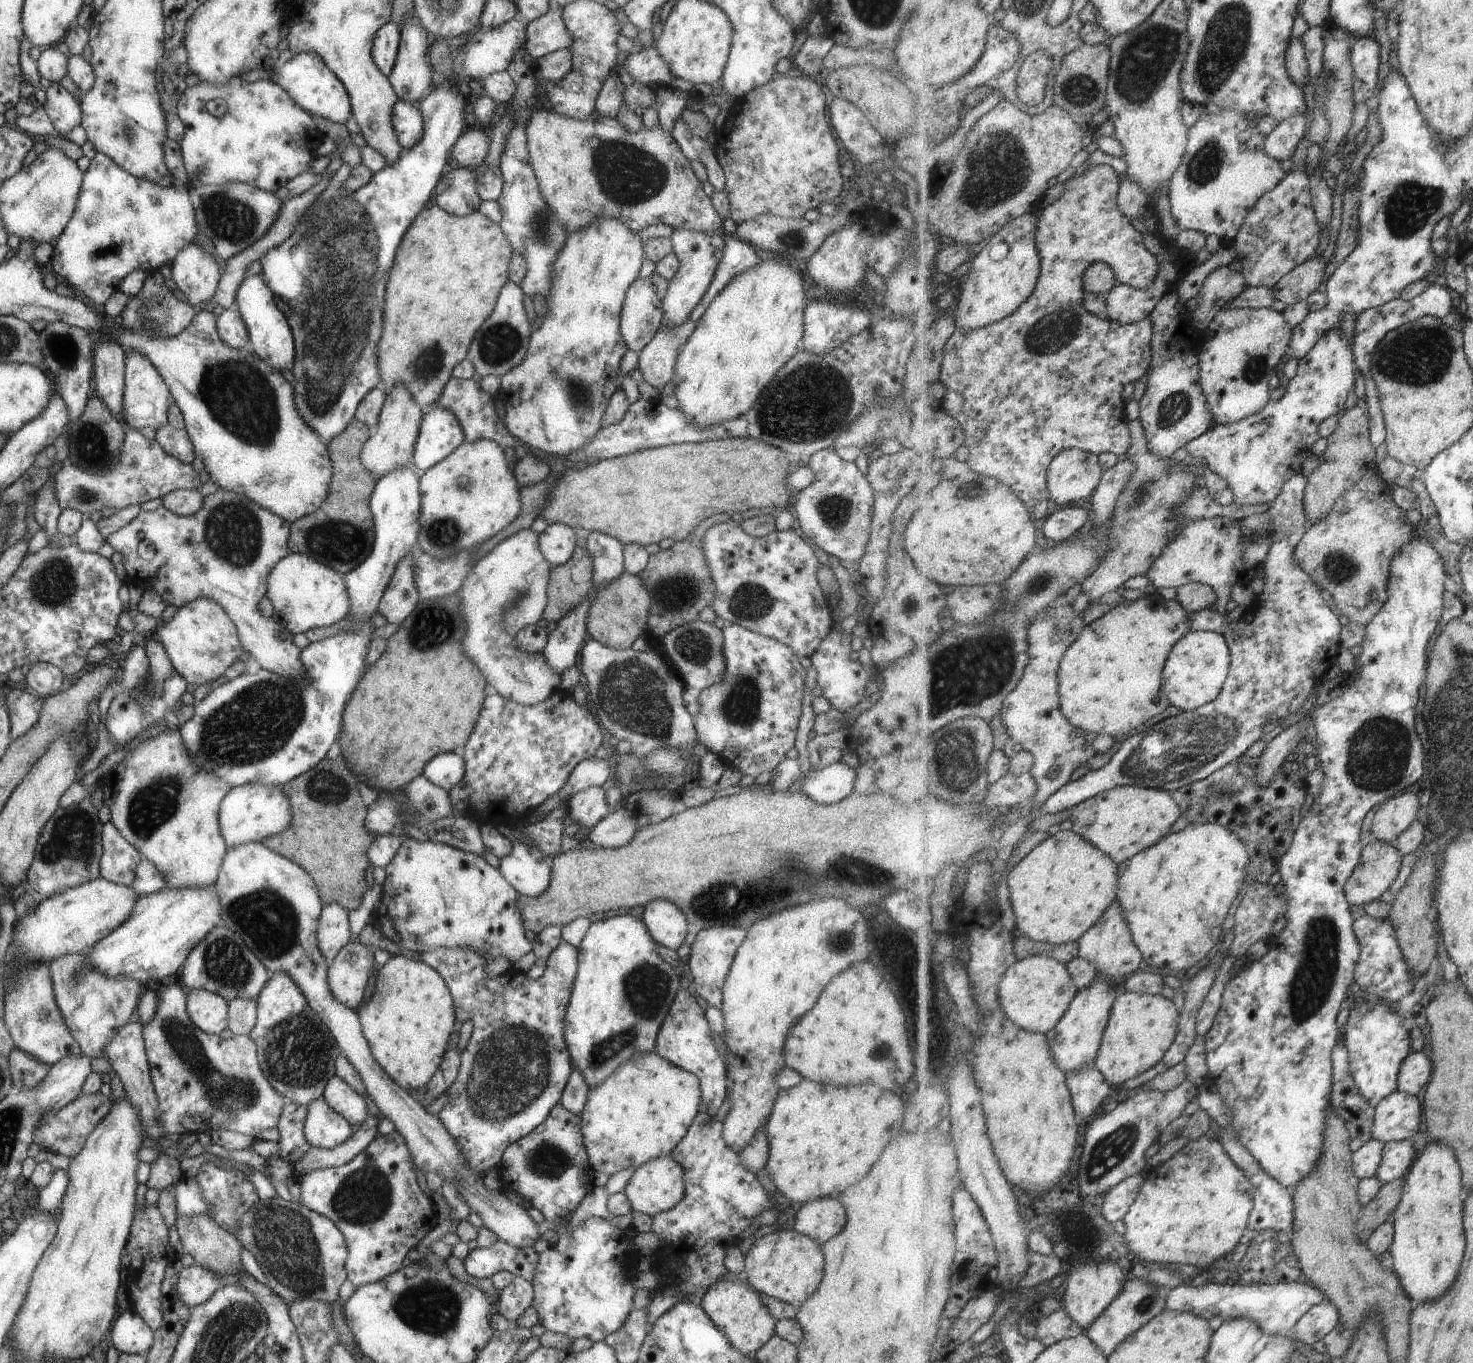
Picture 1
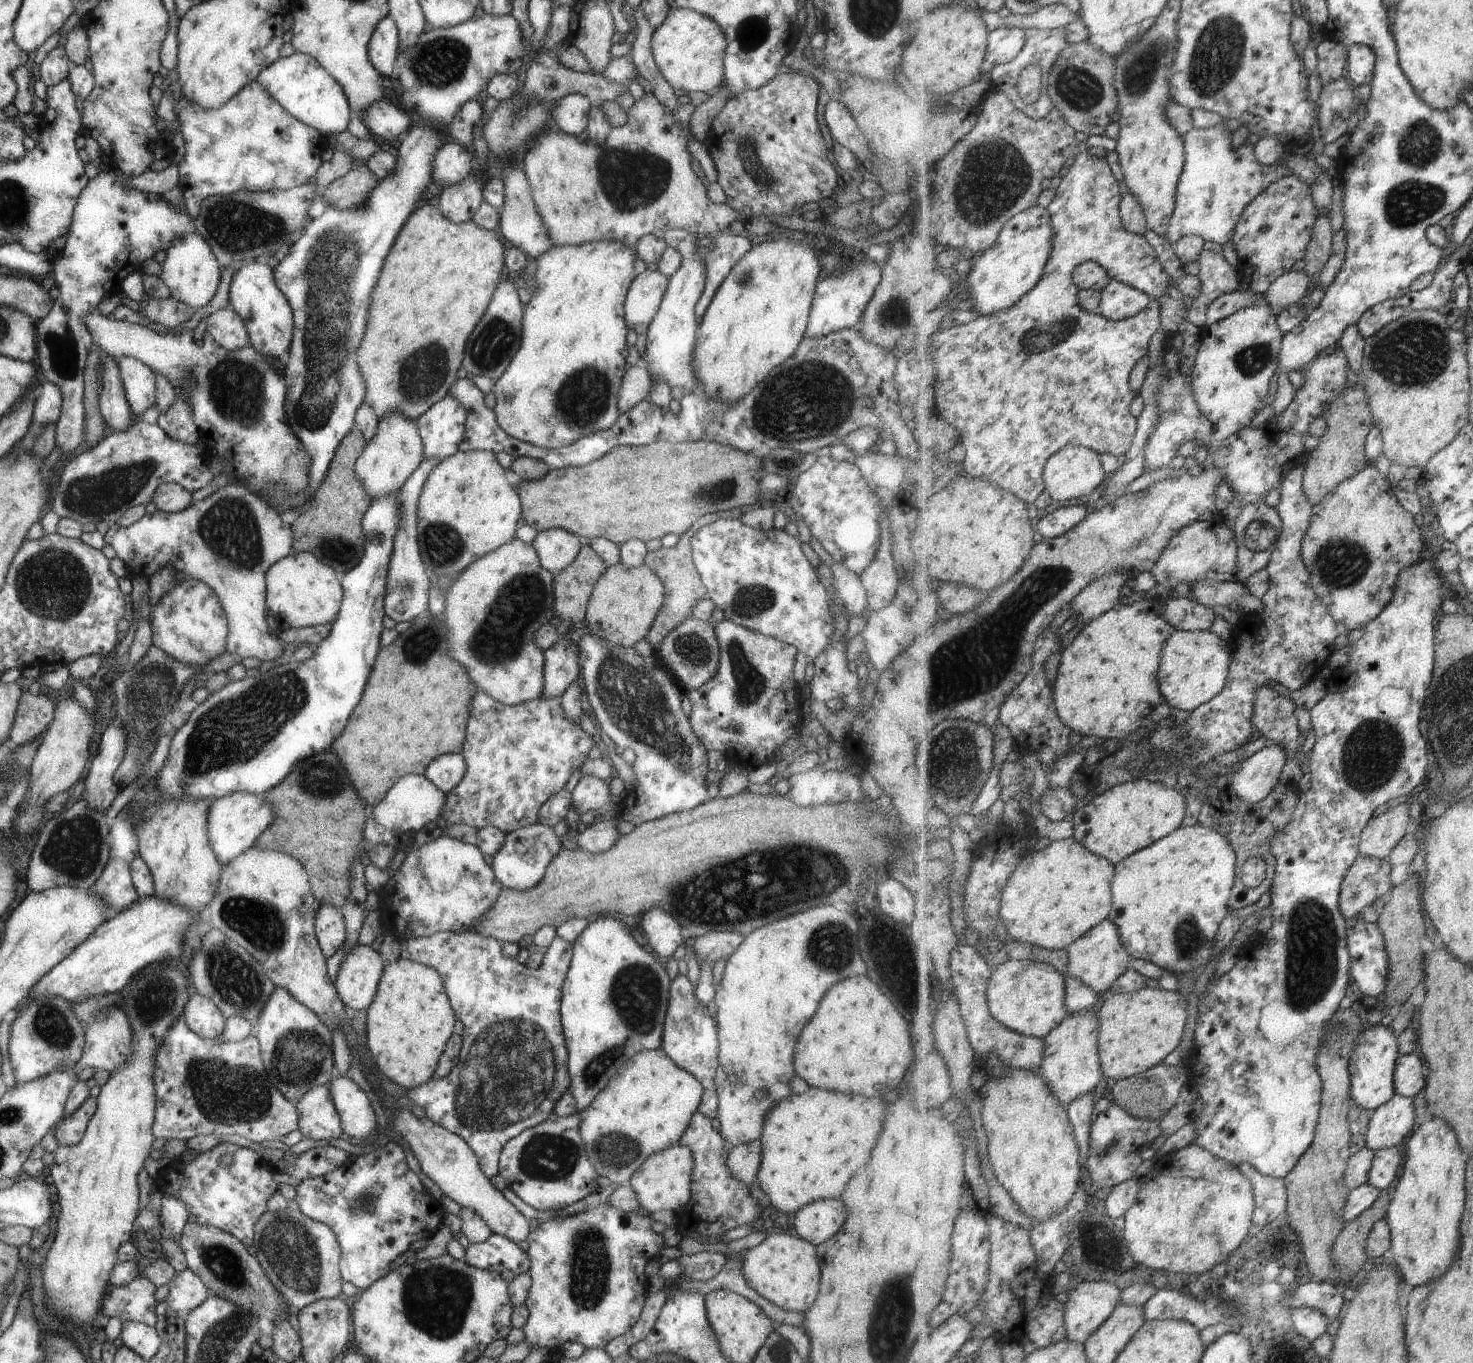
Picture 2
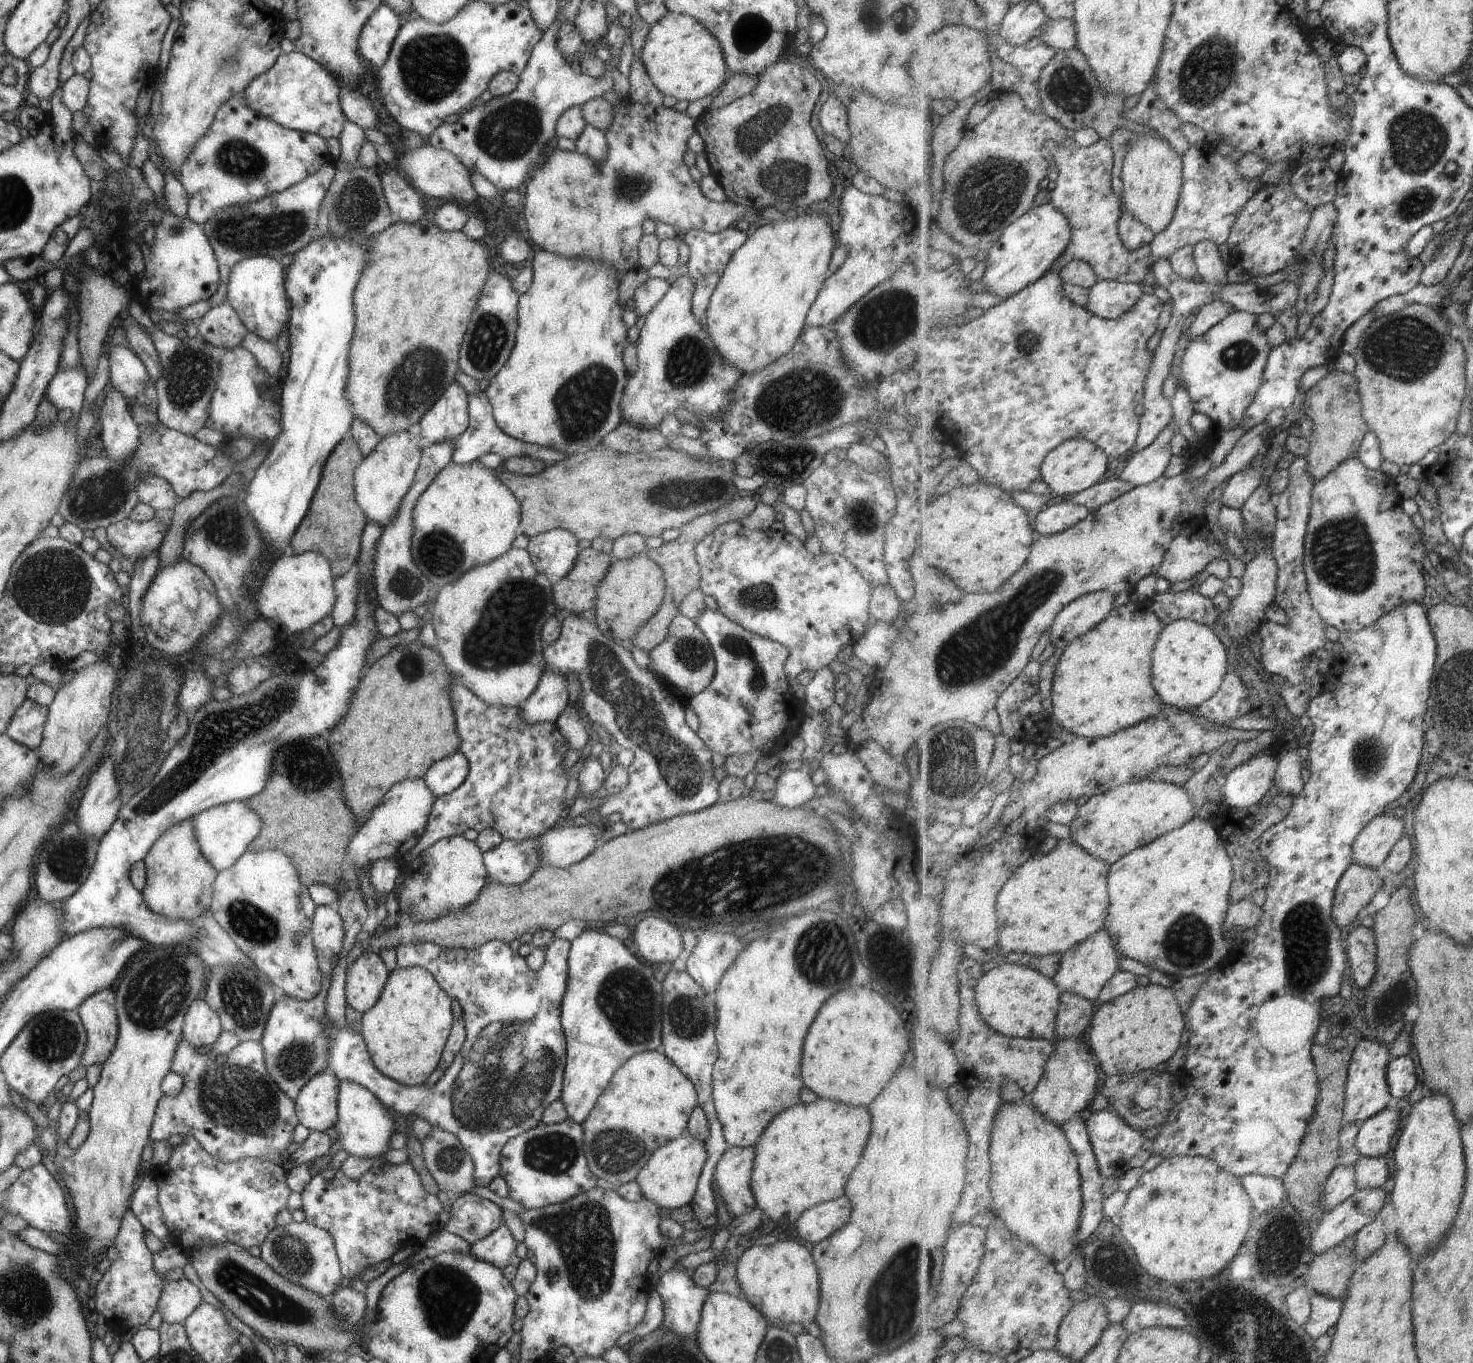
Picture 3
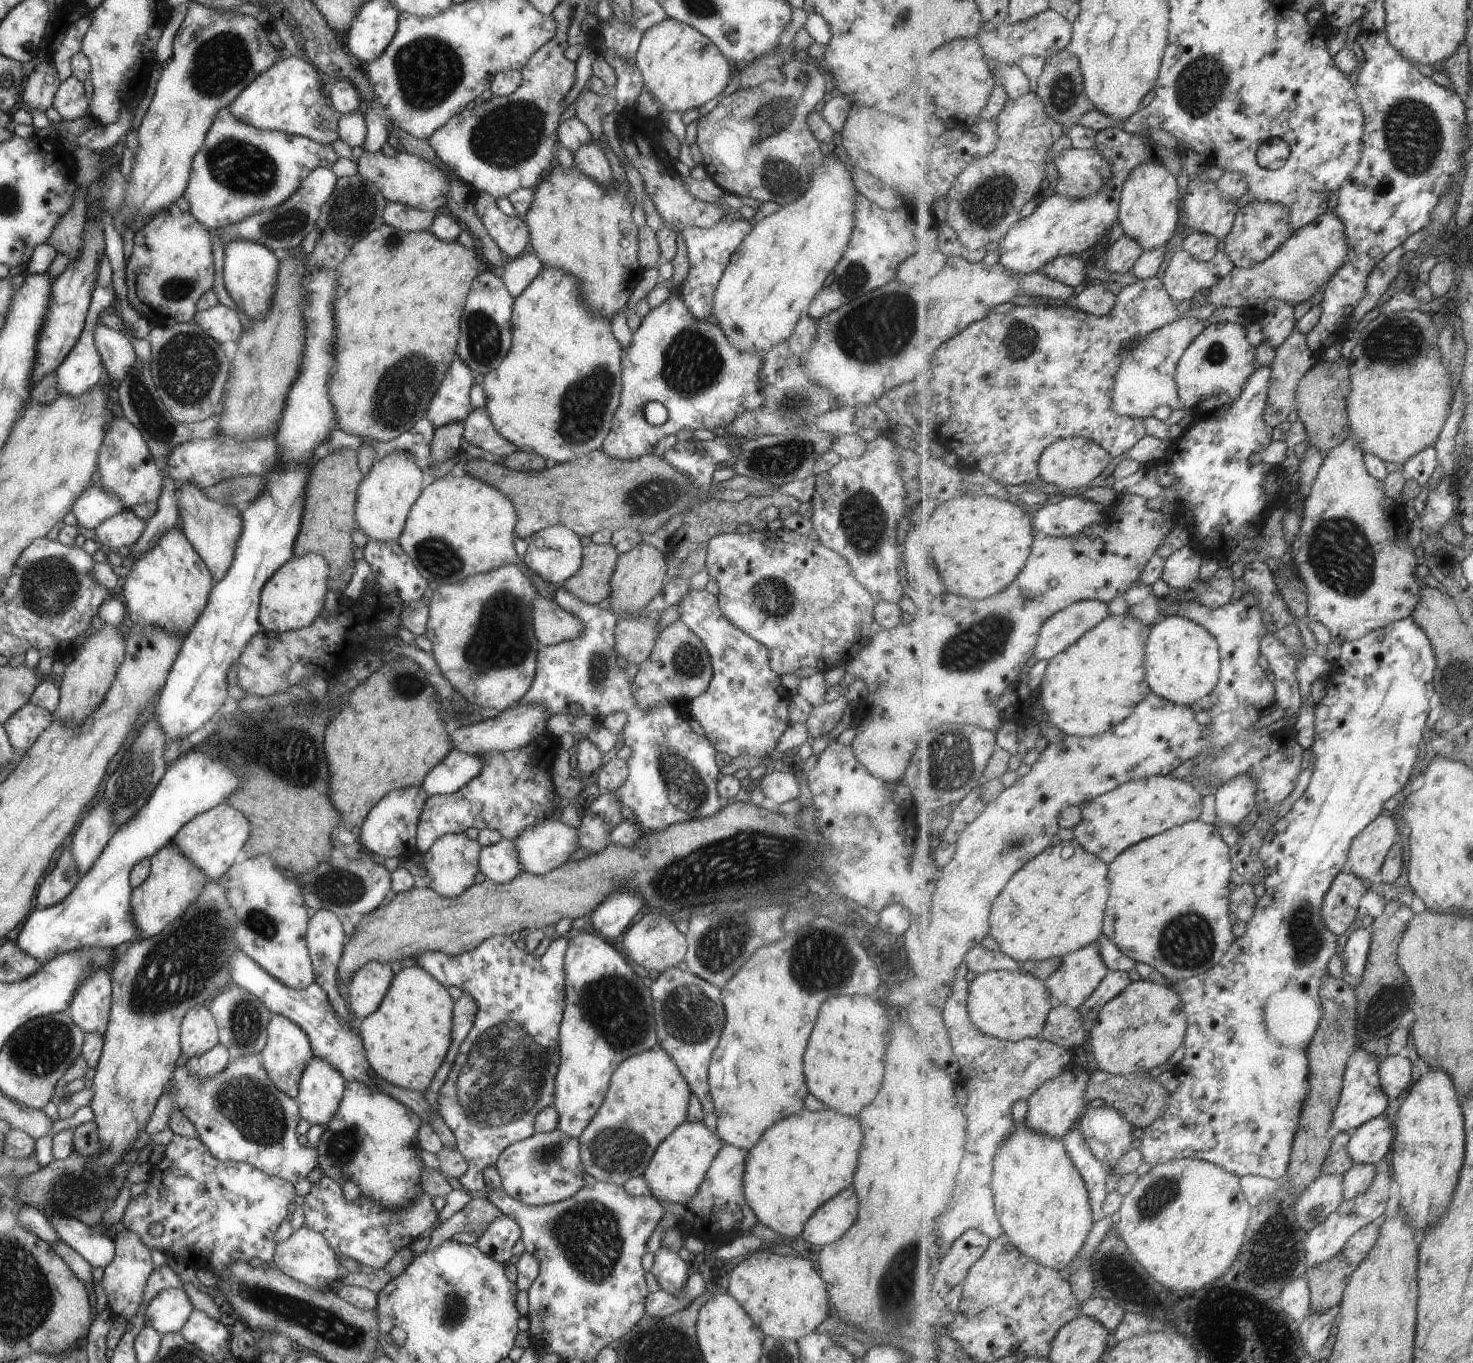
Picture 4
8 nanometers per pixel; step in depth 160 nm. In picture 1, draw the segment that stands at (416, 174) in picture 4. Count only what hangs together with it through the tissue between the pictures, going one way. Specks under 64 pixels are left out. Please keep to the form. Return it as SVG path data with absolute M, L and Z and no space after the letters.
M470 128L451 146L449 158L457 169L476 169L485 159L488 147L489 135L483 128Z

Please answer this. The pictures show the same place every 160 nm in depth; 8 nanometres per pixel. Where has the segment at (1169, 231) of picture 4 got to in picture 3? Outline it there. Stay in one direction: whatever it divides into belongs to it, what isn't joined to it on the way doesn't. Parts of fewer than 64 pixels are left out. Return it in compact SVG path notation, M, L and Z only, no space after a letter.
M1152 133L1137 134L1137 138L1130 142L1122 166L1124 189L1122 190L1123 209L1127 209L1133 216L1143 221L1155 234L1162 233L1169 228L1176 215L1176 208L1180 200L1181 187L1184 183L1184 160L1173 148L1173 145L1161 135Z

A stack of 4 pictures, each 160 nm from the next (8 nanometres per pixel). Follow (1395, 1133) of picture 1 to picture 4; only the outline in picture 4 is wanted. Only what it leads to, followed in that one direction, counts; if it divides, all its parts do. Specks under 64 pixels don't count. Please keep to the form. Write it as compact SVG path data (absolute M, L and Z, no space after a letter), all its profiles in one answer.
M1383 1114L1356 1129L1348 1147L1356 1163L1381 1164L1391 1150L1391 1142L1395 1142L1391 1122Z

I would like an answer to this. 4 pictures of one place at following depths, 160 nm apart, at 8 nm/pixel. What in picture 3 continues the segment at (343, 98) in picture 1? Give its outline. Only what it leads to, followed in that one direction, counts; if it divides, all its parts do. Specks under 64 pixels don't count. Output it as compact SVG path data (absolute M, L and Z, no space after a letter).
M293 50L288 54L281 53L269 70L253 77L243 94L248 107L257 116L325 139L337 137L343 128L345 116L339 104L339 89L335 76L308 56Z

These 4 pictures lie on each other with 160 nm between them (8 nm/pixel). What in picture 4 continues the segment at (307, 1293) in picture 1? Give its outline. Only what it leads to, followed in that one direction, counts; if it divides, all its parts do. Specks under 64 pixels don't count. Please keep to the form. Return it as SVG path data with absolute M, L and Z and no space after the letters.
M301 1225L286 1239L274 1243L271 1257L271 1266L314 1289L328 1290L336 1286L337 1282L337 1256L329 1248L326 1238L321 1233Z

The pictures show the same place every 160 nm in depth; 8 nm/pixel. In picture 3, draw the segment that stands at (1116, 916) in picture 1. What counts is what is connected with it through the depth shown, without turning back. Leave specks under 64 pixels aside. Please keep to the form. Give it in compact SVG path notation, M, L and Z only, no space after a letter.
M1103 927L1095 935L1090 936L1083 943L1070 948L1062 955L1059 970L1053 979L1061 991L1078 994L1096 1004L1105 985L1119 970L1120 956L1116 951L1110 932Z

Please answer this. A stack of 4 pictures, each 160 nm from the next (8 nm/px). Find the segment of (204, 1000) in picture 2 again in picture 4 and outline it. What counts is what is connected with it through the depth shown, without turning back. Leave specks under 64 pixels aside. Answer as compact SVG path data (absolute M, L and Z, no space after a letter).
M195 1005L183 1015L179 1025L180 1051L188 1058L218 1043L218 1030L207 1005Z

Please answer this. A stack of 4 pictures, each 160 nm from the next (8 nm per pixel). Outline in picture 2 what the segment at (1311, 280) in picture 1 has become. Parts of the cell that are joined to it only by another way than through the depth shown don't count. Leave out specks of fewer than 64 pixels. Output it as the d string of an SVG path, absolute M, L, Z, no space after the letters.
M1291 271L1276 278L1263 294L1265 304L1280 306L1283 310L1297 305L1307 294L1311 276L1304 271Z

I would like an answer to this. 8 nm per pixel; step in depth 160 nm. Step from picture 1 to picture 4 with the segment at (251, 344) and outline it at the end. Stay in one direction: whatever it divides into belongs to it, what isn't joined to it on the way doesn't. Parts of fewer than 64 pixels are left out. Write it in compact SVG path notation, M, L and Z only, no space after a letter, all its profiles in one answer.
M235 239L223 249L222 279L225 290L238 310L249 320L261 319L270 309L279 261L266 246L248 240Z

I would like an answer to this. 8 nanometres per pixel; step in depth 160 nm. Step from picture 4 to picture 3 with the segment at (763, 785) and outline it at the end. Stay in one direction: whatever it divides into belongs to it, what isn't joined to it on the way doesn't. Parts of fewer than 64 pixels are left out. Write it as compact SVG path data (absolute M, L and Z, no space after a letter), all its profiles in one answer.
M803 769L782 770L775 779L771 801L788 809L801 807L807 800L814 797L815 787L807 771Z

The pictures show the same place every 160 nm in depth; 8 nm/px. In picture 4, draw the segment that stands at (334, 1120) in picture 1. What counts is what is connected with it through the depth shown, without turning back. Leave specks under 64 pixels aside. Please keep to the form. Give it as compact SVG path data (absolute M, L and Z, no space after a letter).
M311 1057L298 1080L295 1101L300 1118L310 1125L327 1124L337 1110L345 1083L342 1074L332 1065Z

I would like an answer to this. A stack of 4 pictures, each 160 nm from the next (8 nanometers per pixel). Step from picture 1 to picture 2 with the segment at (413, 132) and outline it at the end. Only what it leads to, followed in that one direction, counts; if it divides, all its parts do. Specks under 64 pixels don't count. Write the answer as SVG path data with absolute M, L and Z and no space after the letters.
M383 99L370 103L360 120L380 140L397 140L399 134L407 132L416 121L405 109L397 108Z

